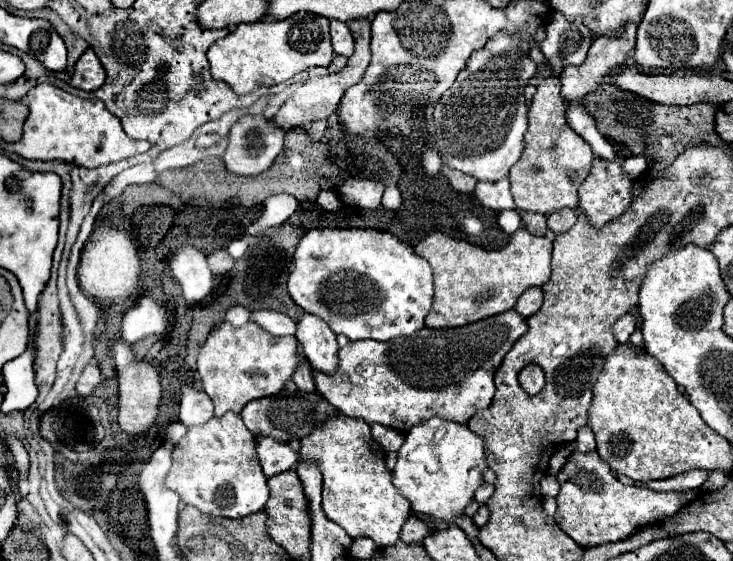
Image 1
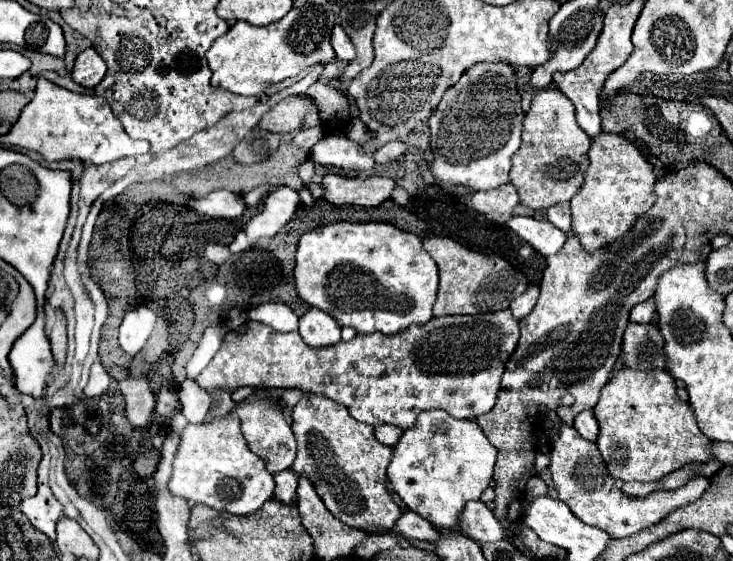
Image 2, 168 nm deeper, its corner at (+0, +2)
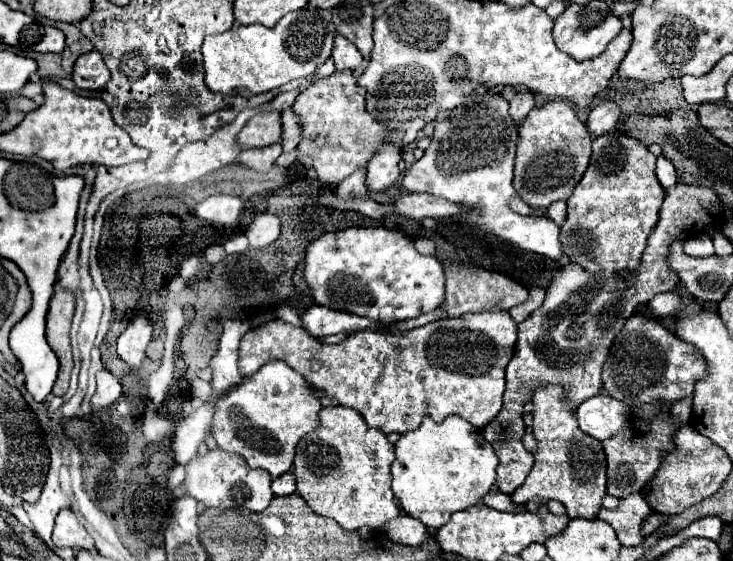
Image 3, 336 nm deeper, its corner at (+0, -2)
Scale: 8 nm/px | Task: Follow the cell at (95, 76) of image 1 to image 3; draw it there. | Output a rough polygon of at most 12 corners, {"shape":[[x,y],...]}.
{"shape":[[92,50],[76,60],[72,80],[100,90],[110,80],[102,56]]}

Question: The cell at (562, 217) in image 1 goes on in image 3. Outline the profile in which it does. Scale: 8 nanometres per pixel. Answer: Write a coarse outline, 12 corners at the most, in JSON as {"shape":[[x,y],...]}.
{"shape":[[554,202],[548,208],[548,218],[556,226],[564,224],[566,202]]}

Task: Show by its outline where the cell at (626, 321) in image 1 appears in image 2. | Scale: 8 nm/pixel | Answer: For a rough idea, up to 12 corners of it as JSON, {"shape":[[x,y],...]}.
{"shape":[[654,298],[632,308],[630,322],[646,324],[656,312]]}

